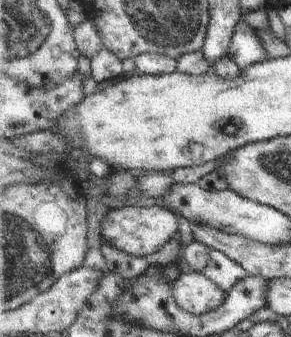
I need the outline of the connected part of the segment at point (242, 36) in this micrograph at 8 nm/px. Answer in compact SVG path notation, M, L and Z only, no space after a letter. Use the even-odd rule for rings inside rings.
M244 20L239 21L235 27L228 56L237 63L241 71L269 59L263 41L255 33L255 29Z

